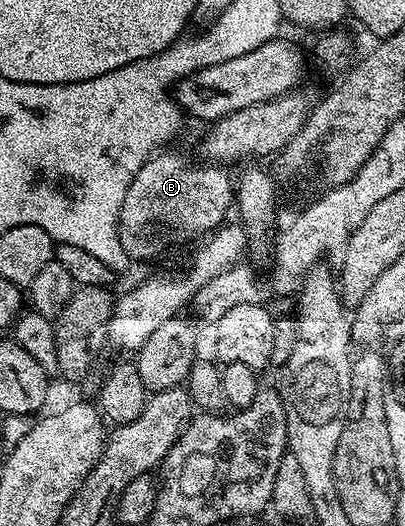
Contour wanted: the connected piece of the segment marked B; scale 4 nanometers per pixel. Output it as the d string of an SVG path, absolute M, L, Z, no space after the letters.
M162 149L151 155L140 173L132 177L128 193L124 193L117 236L124 253L132 261L154 259L177 243L186 243L197 235L205 236L223 226L225 215L229 211L231 214L235 184L232 175L226 172L229 170L209 161L193 163L188 156L170 150Z

